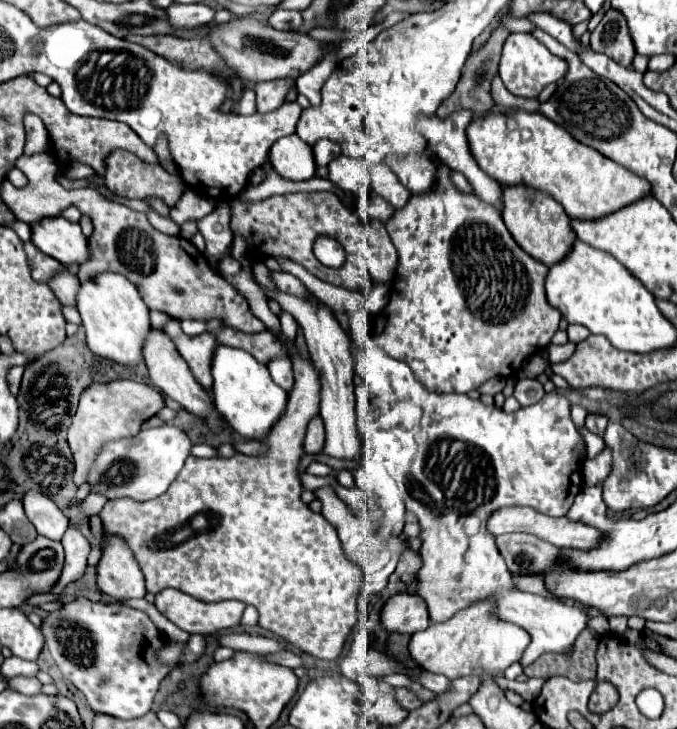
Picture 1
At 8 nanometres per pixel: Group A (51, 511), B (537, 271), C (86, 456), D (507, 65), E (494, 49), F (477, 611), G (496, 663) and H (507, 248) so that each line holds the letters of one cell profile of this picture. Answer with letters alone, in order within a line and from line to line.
A
B H
C
D
E
F G

